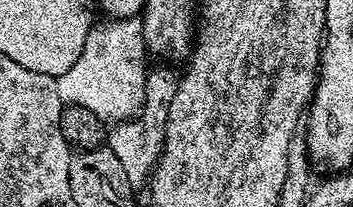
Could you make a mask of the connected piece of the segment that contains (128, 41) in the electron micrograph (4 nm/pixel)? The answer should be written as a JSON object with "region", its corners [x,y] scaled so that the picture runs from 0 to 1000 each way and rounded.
{"region":[[[385,87],[295,111],[306,116],[289,121],[286,135],[283,121],[263,126],[255,164],[244,164],[244,222],[232,242],[221,300],[210,300],[210,319],[198,319],[198,338],[187,338],[187,357],[156,372],[159,430],[170,459],[173,507],[241,517],[244,531],[263,536],[278,575],[297,589],[371,580],[397,536],[408,488],[414,377],[425,343],[419,309],[425,256],[408,198],[408,121]]]}

